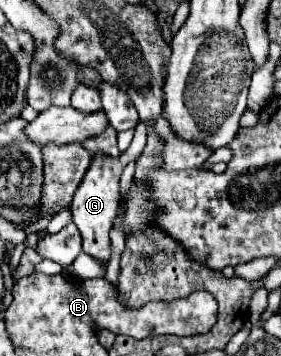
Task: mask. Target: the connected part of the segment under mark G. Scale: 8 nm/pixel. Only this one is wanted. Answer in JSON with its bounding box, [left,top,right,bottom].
[72,122,146,264]

